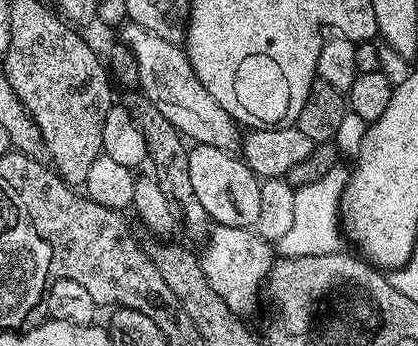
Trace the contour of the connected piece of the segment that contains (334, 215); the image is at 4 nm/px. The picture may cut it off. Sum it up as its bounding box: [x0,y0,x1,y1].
[276,167,348,257]

